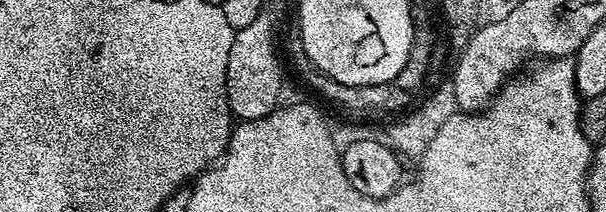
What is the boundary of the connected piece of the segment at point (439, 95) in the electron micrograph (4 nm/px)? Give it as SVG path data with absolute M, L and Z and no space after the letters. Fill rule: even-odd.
M446 80L426 99L418 109L411 109L405 113L402 122L394 122L388 128L376 128L370 122L360 122L364 124L352 124L350 122L340 122L334 124L332 128L332 141L337 151L342 152L353 142L379 142L382 146L387 146L394 153L401 154L405 160L418 162L421 158L428 156L427 148L432 148L436 144L437 134L441 133L443 127L461 118L463 111L458 107L455 96L455 86L453 81Z

